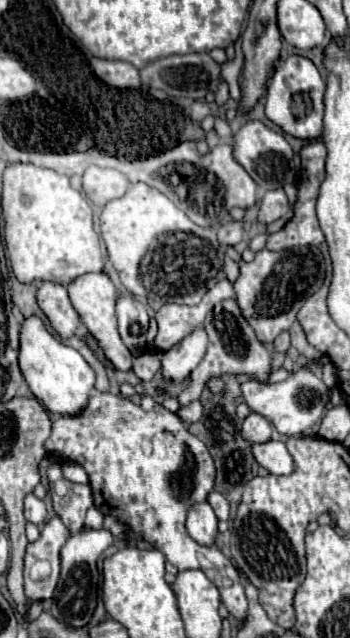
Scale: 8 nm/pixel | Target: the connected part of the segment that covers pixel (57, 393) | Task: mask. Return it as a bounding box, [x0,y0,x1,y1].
[18,315,94,415]

